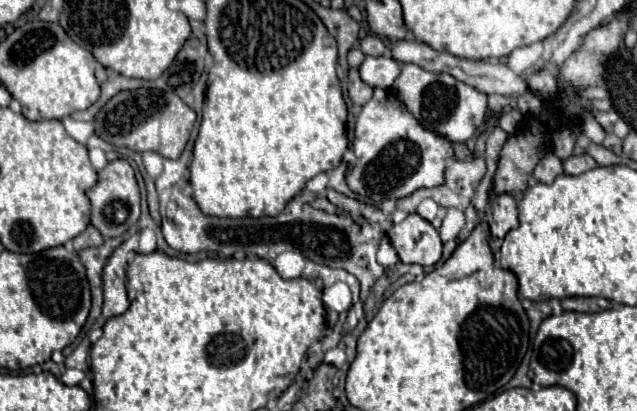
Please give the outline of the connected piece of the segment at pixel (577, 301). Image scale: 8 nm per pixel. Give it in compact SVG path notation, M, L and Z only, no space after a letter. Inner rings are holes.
M564 298L562 302L564 310L574 310L574 312L602 312L612 308L612 304L606 298Z

